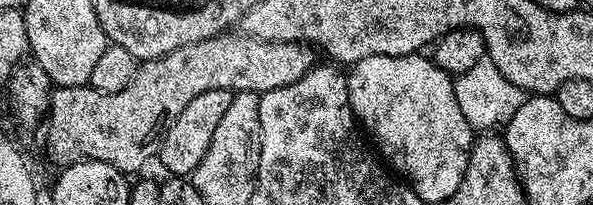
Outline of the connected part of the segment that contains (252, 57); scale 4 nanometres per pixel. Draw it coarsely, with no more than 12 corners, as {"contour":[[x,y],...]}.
{"contour":[[212,36],[115,94],[54,87],[49,156],[134,174],[206,90],[268,90],[307,44]]}

